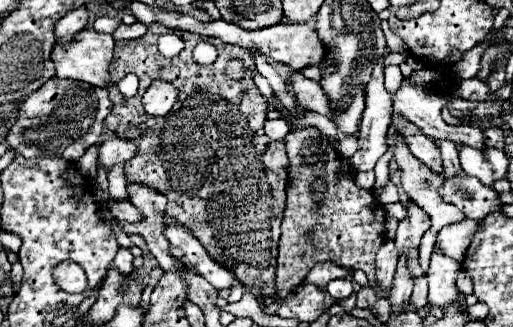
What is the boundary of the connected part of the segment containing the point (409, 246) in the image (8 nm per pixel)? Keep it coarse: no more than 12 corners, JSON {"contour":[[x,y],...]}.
{"contour":[[409,202],[393,244],[405,256],[411,276],[424,275],[419,266],[421,236],[429,216]]}

